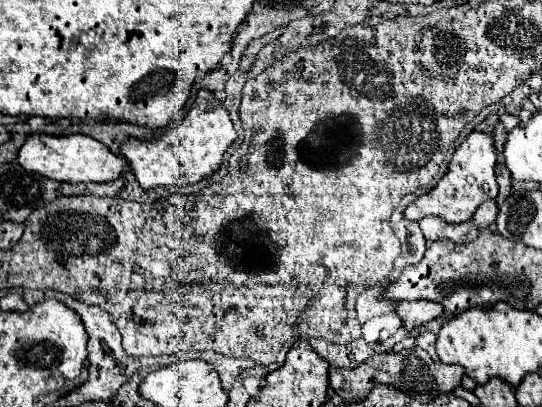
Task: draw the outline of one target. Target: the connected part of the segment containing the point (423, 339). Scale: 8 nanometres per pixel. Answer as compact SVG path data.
M422 332L416 336L416 346L424 348L432 360L438 360L438 354L434 350L434 342L436 342L436 334L432 334L432 332Z

